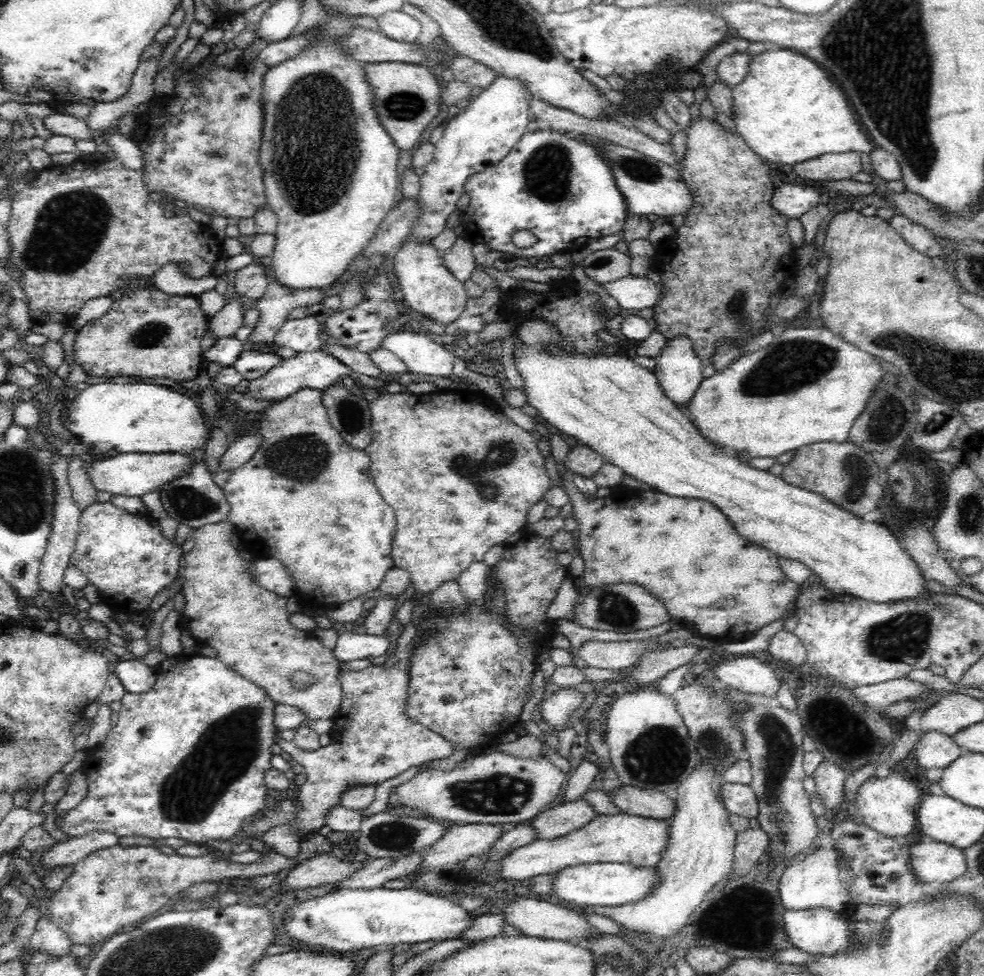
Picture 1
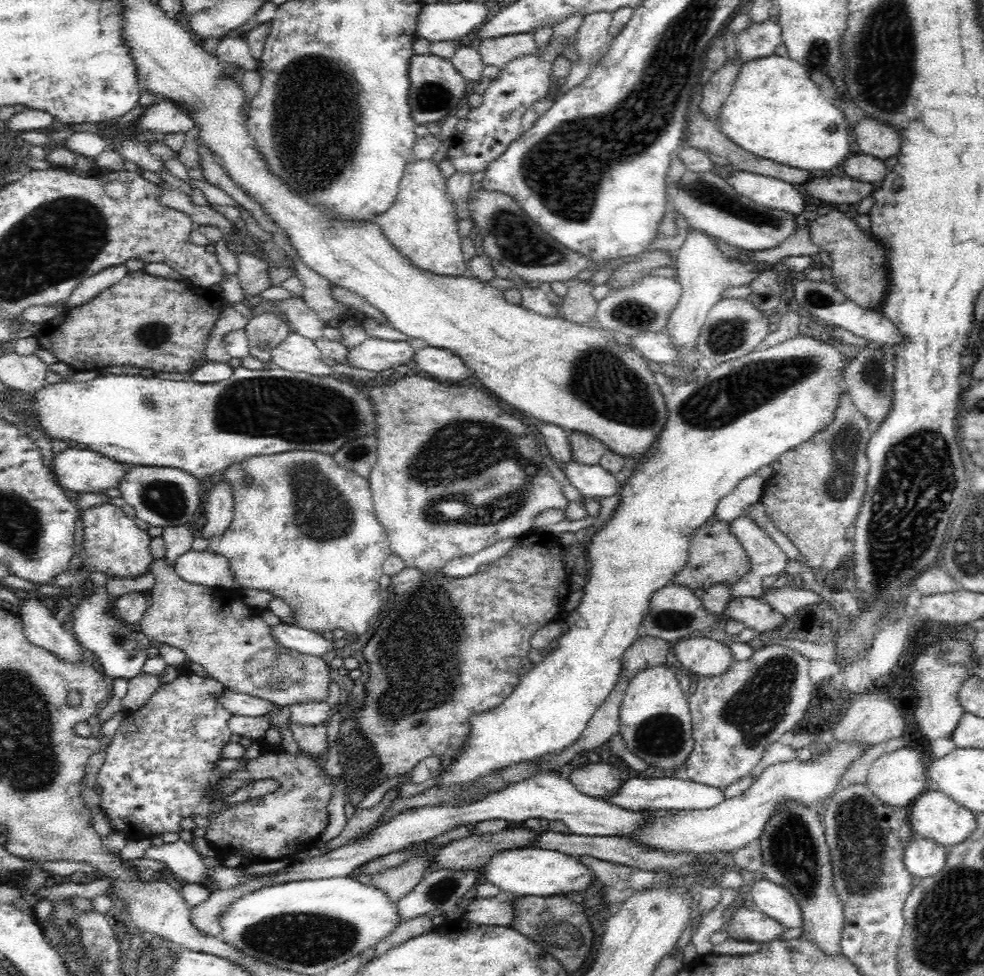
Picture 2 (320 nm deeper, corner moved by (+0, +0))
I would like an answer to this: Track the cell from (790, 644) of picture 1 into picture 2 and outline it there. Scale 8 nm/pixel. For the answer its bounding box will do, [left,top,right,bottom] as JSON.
[722,596,785,632]

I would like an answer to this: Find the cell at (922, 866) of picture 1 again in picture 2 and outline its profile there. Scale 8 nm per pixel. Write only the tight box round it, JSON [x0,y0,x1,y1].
[903,836,948,880]

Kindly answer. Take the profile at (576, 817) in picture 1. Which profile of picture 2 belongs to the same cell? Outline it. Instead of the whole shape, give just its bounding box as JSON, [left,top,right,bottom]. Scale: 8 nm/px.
[424,828,536,875]

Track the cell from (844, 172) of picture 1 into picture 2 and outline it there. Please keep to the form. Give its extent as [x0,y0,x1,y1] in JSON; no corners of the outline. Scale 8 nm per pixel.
[844,153,889,182]

